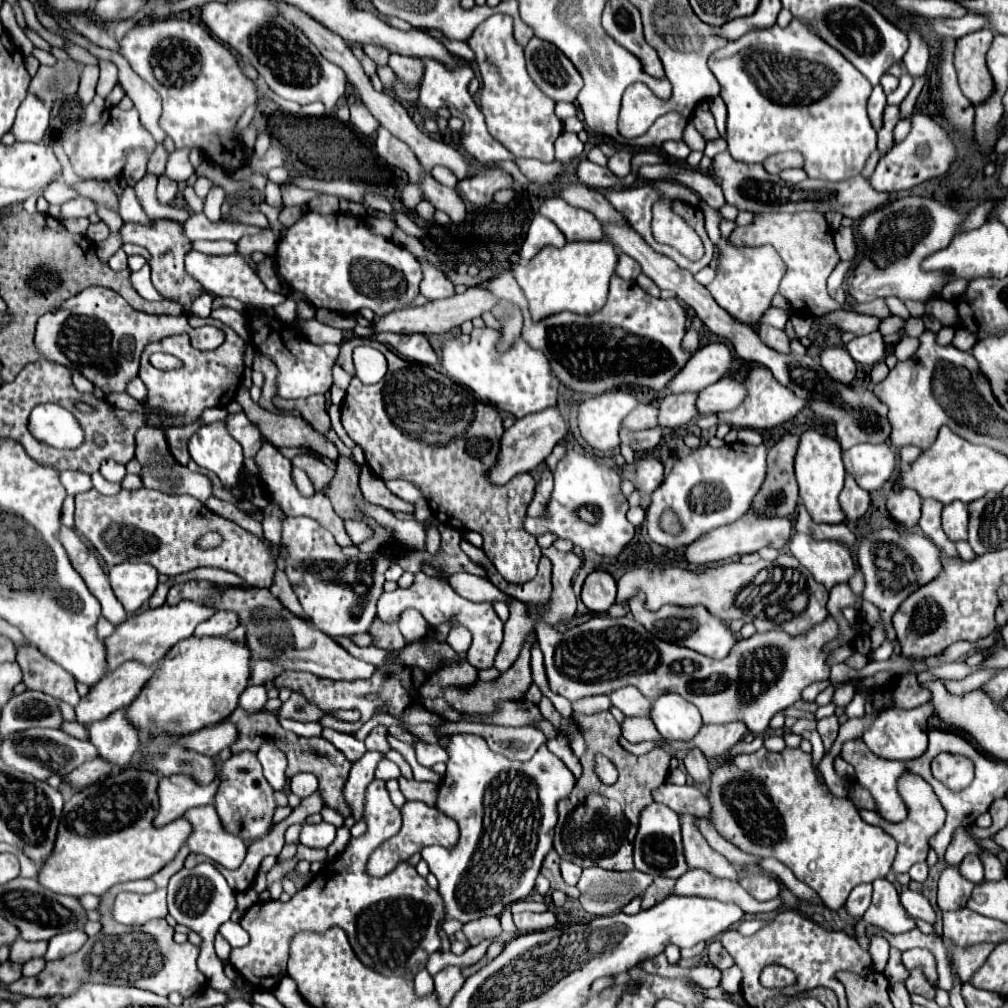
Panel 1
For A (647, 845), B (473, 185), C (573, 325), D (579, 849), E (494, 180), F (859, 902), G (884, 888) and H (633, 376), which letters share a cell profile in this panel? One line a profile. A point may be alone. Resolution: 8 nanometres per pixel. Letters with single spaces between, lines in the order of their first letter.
A
B E
C H
D
F
G

